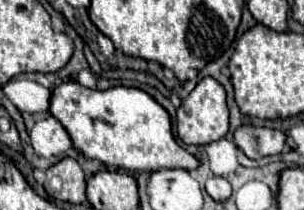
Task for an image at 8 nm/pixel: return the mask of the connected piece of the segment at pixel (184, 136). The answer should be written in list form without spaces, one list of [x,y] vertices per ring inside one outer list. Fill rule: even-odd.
[[[205,77],[189,93],[177,109],[177,135],[185,145],[207,145],[219,141],[229,131],[229,111],[225,103],[225,89],[213,77]]]

